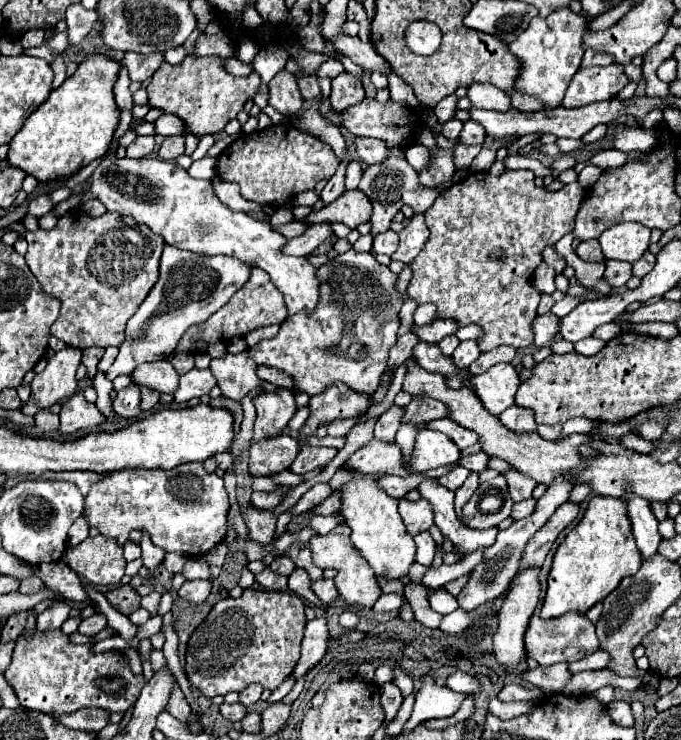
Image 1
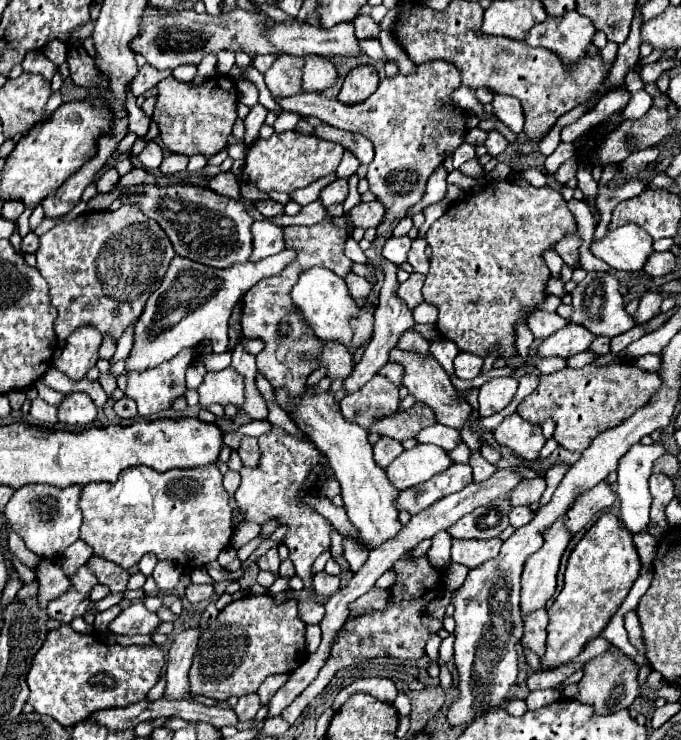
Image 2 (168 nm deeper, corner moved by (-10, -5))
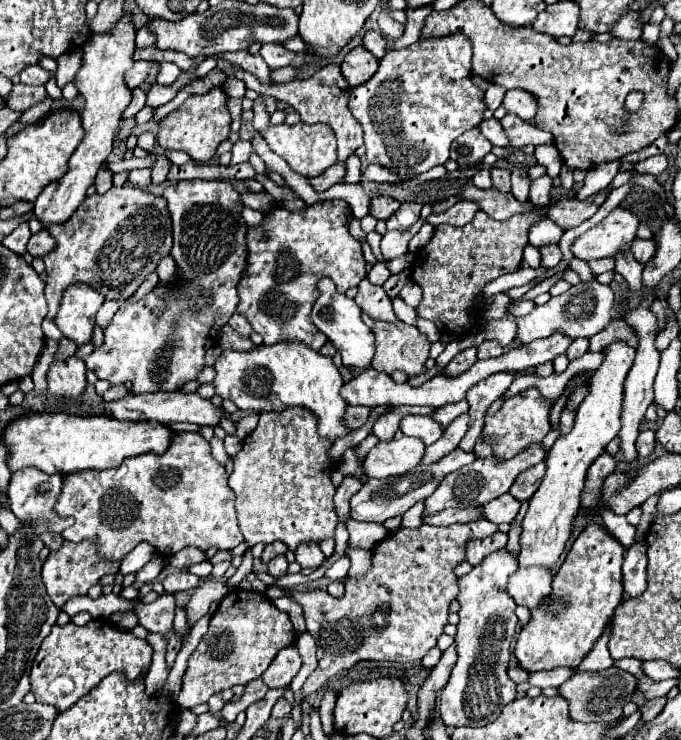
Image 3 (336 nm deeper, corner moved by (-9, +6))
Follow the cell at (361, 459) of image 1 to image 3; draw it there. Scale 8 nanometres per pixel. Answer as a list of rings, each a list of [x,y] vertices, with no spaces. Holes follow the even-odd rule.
[[[399,406],[397,409],[391,409],[383,415],[379,415],[379,419],[373,425],[373,433],[377,435],[379,441],[391,441],[395,431],[399,429],[399,421],[410,414],[414,415],[431,415],[434,411],[430,406]]]

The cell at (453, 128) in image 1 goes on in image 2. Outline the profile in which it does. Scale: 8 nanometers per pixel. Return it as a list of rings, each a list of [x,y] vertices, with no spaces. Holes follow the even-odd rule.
[[[472,128],[472,130],[468,130],[466,132],[466,136],[464,136],[464,142],[468,142],[468,144],[474,144],[474,146],[482,146],[484,144],[484,140],[486,140],[486,132],[484,130],[480,130],[480,128]]]

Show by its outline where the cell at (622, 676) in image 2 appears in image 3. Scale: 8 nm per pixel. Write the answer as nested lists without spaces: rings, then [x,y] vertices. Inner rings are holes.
[[[617,667],[605,671],[575,671],[569,681],[559,687],[559,695],[569,701],[571,719],[591,723],[591,721],[613,721],[623,713],[623,705],[631,701],[633,691],[637,689],[637,679]]]

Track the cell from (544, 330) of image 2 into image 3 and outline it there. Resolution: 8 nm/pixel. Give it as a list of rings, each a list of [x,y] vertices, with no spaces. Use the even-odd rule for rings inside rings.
[[[513,301],[509,305],[509,311],[515,315],[515,317],[525,317],[527,313],[531,313],[531,309],[535,309],[535,303],[533,301]]]

